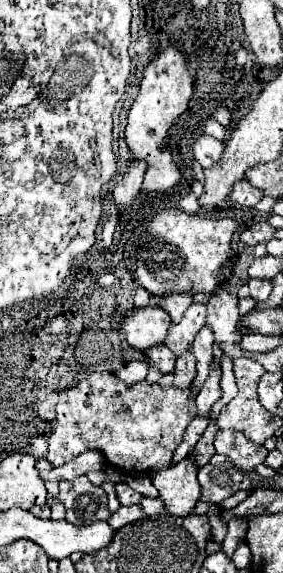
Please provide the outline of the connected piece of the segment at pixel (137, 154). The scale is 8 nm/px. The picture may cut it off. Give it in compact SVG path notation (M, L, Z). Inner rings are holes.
M169 46L167 50L159 52L147 64L139 86L141 86L141 90L129 110L125 140L131 150L133 160L147 164L141 192L145 192L145 194L165 192L165 190L171 190L181 180L181 172L179 172L177 164L173 162L171 150L165 140L169 136L171 124L185 112L185 108L191 100L191 94L193 94L193 80L189 76L183 54L175 46Z

